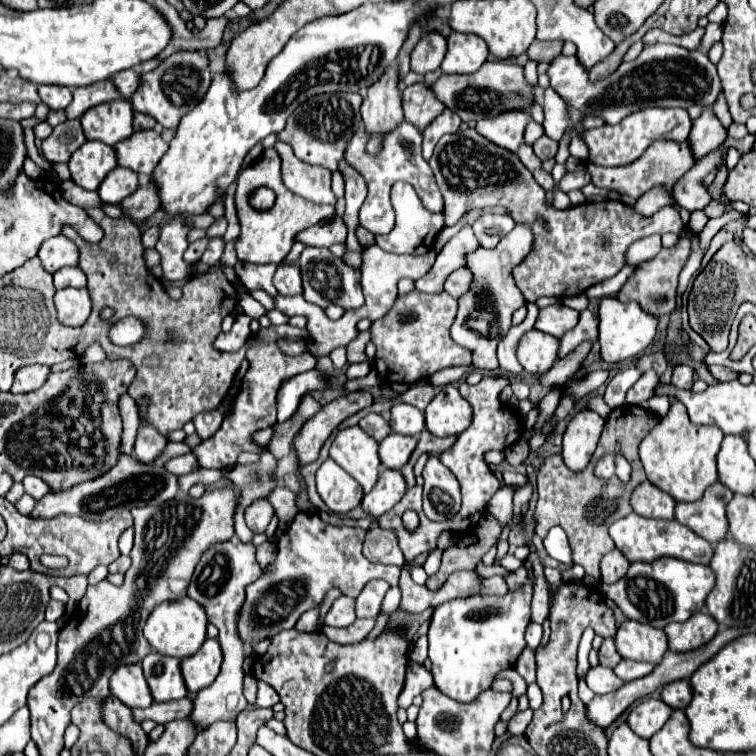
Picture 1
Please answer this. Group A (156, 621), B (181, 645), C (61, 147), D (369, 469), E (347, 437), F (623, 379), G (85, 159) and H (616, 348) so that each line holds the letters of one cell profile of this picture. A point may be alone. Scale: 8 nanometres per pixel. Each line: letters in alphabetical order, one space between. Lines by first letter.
A B
C
D E
F
G
H

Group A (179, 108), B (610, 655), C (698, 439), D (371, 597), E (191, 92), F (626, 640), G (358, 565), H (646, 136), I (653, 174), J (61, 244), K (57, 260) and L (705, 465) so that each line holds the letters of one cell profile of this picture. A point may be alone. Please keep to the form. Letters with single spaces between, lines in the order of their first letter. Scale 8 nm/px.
A E
B
C L
D
F
G
H
I
J K

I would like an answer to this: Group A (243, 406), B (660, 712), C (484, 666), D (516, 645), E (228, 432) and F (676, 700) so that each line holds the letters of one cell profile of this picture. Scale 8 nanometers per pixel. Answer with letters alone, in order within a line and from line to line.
A E
B
C D
F

